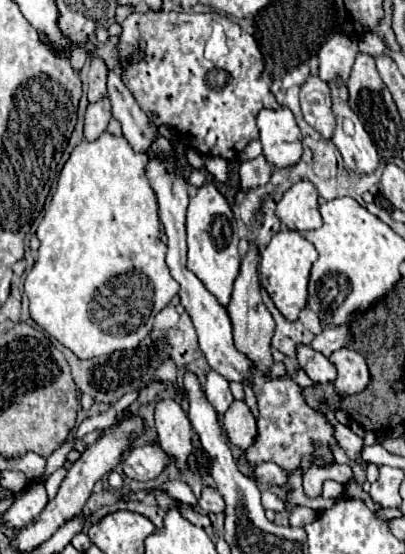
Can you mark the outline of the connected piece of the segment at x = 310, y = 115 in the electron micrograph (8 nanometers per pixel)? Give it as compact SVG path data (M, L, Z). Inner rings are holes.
M309 77L301 87L301 111L305 121L329 141L335 131L335 113L331 111L331 89L319 77Z

